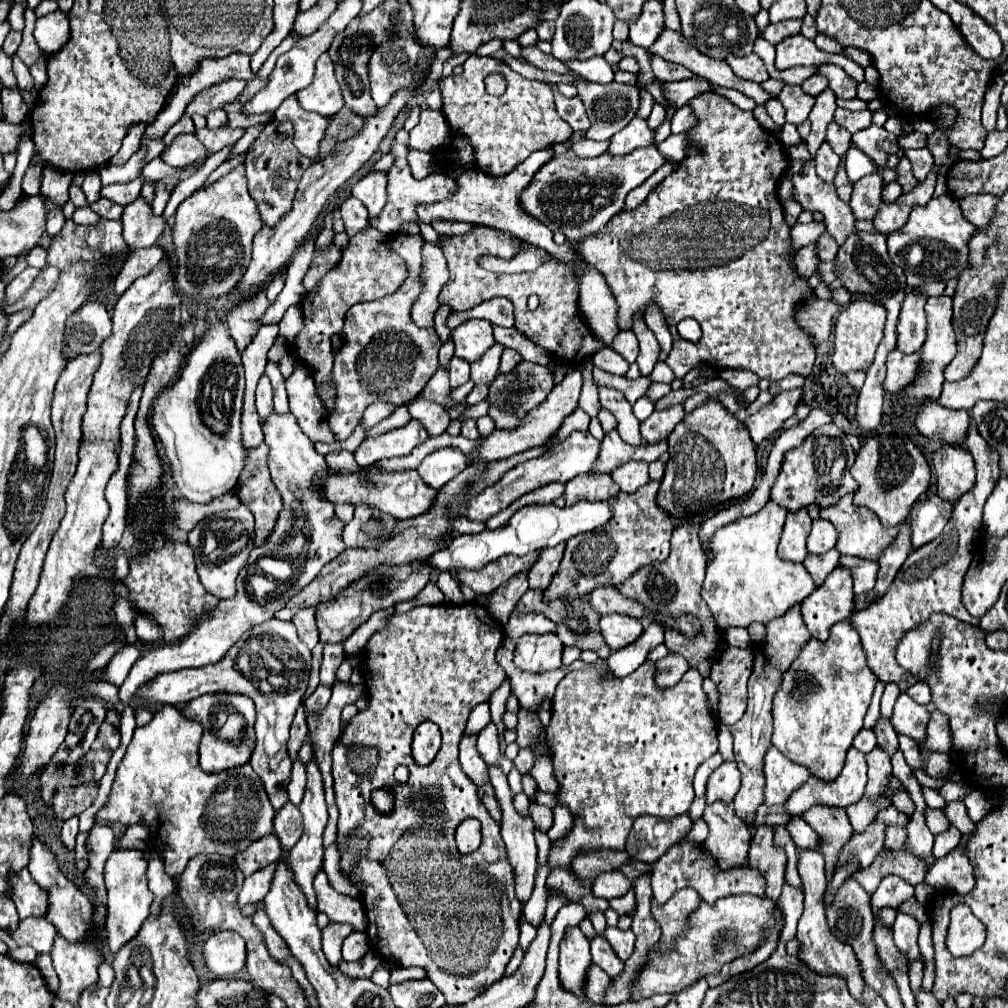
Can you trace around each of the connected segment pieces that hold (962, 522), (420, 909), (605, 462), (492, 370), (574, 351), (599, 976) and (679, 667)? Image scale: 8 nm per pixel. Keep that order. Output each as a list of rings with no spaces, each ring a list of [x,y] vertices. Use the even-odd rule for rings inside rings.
[[[974,419],[970,421],[968,433],[964,437],[966,449],[972,453],[976,461],[976,483],[974,487],[964,493],[958,503],[954,503],[954,513],[944,527],[944,531],[930,543],[914,549],[908,559],[904,561],[904,567],[896,575],[894,583],[882,595],[880,601],[876,601],[872,607],[858,611],[852,615],[852,623],[862,639],[862,647],[868,655],[868,667],[870,671],[884,683],[892,681],[900,687],[900,691],[906,691],[910,685],[916,683],[912,673],[904,671],[898,663],[894,663],[894,651],[900,643],[900,639],[916,625],[924,623],[930,619],[932,613],[946,613],[952,617],[960,617],[966,623],[978,625],[978,621],[968,615],[960,601],[960,589],[962,589],[962,579],[968,571],[968,565],[972,561],[972,543],[976,535],[982,529],[982,509],[992,493],[996,481],[1000,479],[1000,453],[984,441],[984,437],[978,433],[978,427]]]
[[[466,603],[466,605],[422,605],[422,607],[414,607],[410,609],[408,613],[396,613],[392,615],[388,627],[376,635],[372,635],[372,639],[368,641],[368,647],[364,647],[364,679],[366,679],[366,689],[368,689],[368,709],[364,711],[358,711],[356,719],[352,719],[352,723],[342,731],[334,751],[332,751],[332,759],[334,759],[334,765],[332,765],[332,773],[334,773],[334,793],[336,793],[336,805],[340,809],[340,819],[338,819],[338,837],[336,837],[336,847],[338,847],[338,853],[340,853],[340,867],[342,867],[342,873],[346,873],[350,877],[350,881],[356,885],[356,889],[360,891],[360,897],[362,897],[362,903],[366,907],[366,913],[368,913],[368,939],[372,943],[372,947],[378,947],[380,945],[380,957],[388,963],[396,963],[400,967],[422,967],[426,973],[428,973],[428,979],[442,991],[442,995],[446,997],[446,1003],[448,1005],[462,1005],[470,999],[474,999],[480,991],[484,991],[486,987],[490,987],[494,981],[498,981],[502,975],[504,975],[504,967],[508,965],[514,949],[518,947],[518,919],[522,915],[522,903],[520,899],[516,897],[516,891],[514,891],[514,885],[516,885],[516,875],[512,871],[512,867],[508,867],[508,857],[506,857],[506,849],[504,849],[504,841],[500,837],[500,825],[494,823],[494,819],[488,815],[488,811],[484,811],[484,805],[480,803],[478,795],[476,795],[476,787],[472,787],[472,781],[468,779],[468,775],[464,775],[460,763],[458,763],[458,743],[464,735],[464,727],[466,727],[466,719],[472,711],[472,707],[476,707],[478,703],[484,703],[490,699],[490,695],[500,687],[500,683],[506,681],[506,673],[504,669],[496,663],[494,655],[498,651],[498,647],[502,645],[502,639],[504,639],[504,633],[500,629],[502,625],[486,611],[486,607],[482,605],[476,605],[476,603]],[[424,719],[428,721],[434,721],[438,727],[440,727],[440,733],[442,733],[442,747],[436,755],[436,759],[422,767],[418,765],[414,759],[412,759],[412,749],[410,749],[410,743],[412,743],[412,735],[414,735],[414,729],[418,727],[418,723],[422,723]],[[368,751],[376,751],[376,767],[374,767],[374,759],[370,761],[368,759]],[[398,765],[406,765],[410,769],[410,779],[406,783],[398,783],[396,777],[394,777],[394,771]],[[374,789],[388,789],[392,795],[394,795],[394,809],[390,813],[378,813],[372,803],[370,803],[370,791]],[[434,805],[440,805],[438,809],[438,815],[442,817],[442,823],[456,823],[456,815],[472,815],[476,819],[482,821],[482,845],[470,853],[470,855],[458,855],[458,853],[452,853],[452,847],[454,847],[454,839],[452,837],[446,837],[446,835],[440,835],[442,831],[440,829],[432,829],[432,815],[434,815]],[[440,843],[446,843],[450,845],[450,853],[448,853],[448,863],[450,859],[454,861],[454,867],[464,867],[464,871],[472,871],[472,873],[444,873],[444,869],[440,869]],[[500,861],[502,863],[502,871],[498,869],[492,869],[492,863]],[[390,879],[398,879],[398,897],[392,889],[392,883]]]
[[[608,431],[602,439],[602,451],[600,451],[600,459],[598,465],[592,469],[594,473],[610,473],[612,467],[616,467],[618,463],[626,463],[632,459],[646,459],[646,449],[644,447],[630,447],[628,443],[624,443],[618,435],[618,431]]]
[[[496,343],[496,347],[492,347],[492,351],[488,351],[488,355],[484,355],[484,359],[480,359],[480,361],[476,361],[476,363],[470,365],[472,367],[470,377],[472,377],[472,381],[476,385],[482,385],[482,383],[488,385],[488,383],[492,383],[492,379],[494,379],[494,375],[498,371],[498,365],[500,365],[502,349],[504,347],[500,343]]]
[[[476,227],[470,235],[464,237],[448,237],[444,239],[444,255],[450,267],[450,281],[440,291],[438,301],[442,305],[450,305],[454,311],[466,311],[490,297],[506,297],[514,303],[514,317],[516,329],[524,333],[536,345],[548,349],[556,359],[566,361],[570,365],[578,365],[584,357],[590,357],[592,351],[604,347],[602,341],[594,339],[586,323],[578,313],[578,279],[576,271],[564,265],[558,259],[552,263],[538,267],[530,273],[516,273],[516,275],[492,275],[484,267],[478,265],[482,255],[514,255],[516,253],[516,239],[508,233],[496,231],[492,227]],[[530,295],[538,295],[540,305],[538,309],[530,311],[526,301]]]
[[[592,965],[588,971],[588,979],[586,979],[586,995],[590,1001],[604,1005],[604,997],[608,987],[612,985],[612,977],[608,977],[604,971],[600,971],[600,967]]]
[[[668,655],[660,661],[656,661],[656,685],[658,687],[670,687],[678,681],[678,673],[686,673],[688,663],[682,655]]]

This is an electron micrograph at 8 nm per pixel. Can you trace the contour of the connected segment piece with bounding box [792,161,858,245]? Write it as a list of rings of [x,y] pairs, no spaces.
[[[806,161],[800,173],[796,173],[792,179],[796,187],[796,201],[800,201],[808,211],[820,211],[824,215],[828,233],[838,241],[838,245],[844,245],[844,241],[858,229],[852,209],[838,199],[834,185],[824,183],[816,175],[814,161]]]

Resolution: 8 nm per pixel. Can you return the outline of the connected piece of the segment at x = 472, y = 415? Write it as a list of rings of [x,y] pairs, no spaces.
[[[480,401],[476,405],[468,405],[466,411],[462,413],[460,421],[466,421],[466,419],[478,419],[482,415],[486,415],[486,409],[488,409],[488,401]]]

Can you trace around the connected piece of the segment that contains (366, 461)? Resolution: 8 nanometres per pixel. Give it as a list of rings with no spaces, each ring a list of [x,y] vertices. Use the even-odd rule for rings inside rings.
[[[410,419],[408,425],[388,431],[380,437],[368,437],[356,449],[354,457],[360,467],[368,467],[378,459],[386,457],[402,457],[408,455],[414,447],[422,445],[428,439],[426,427],[418,419]]]

